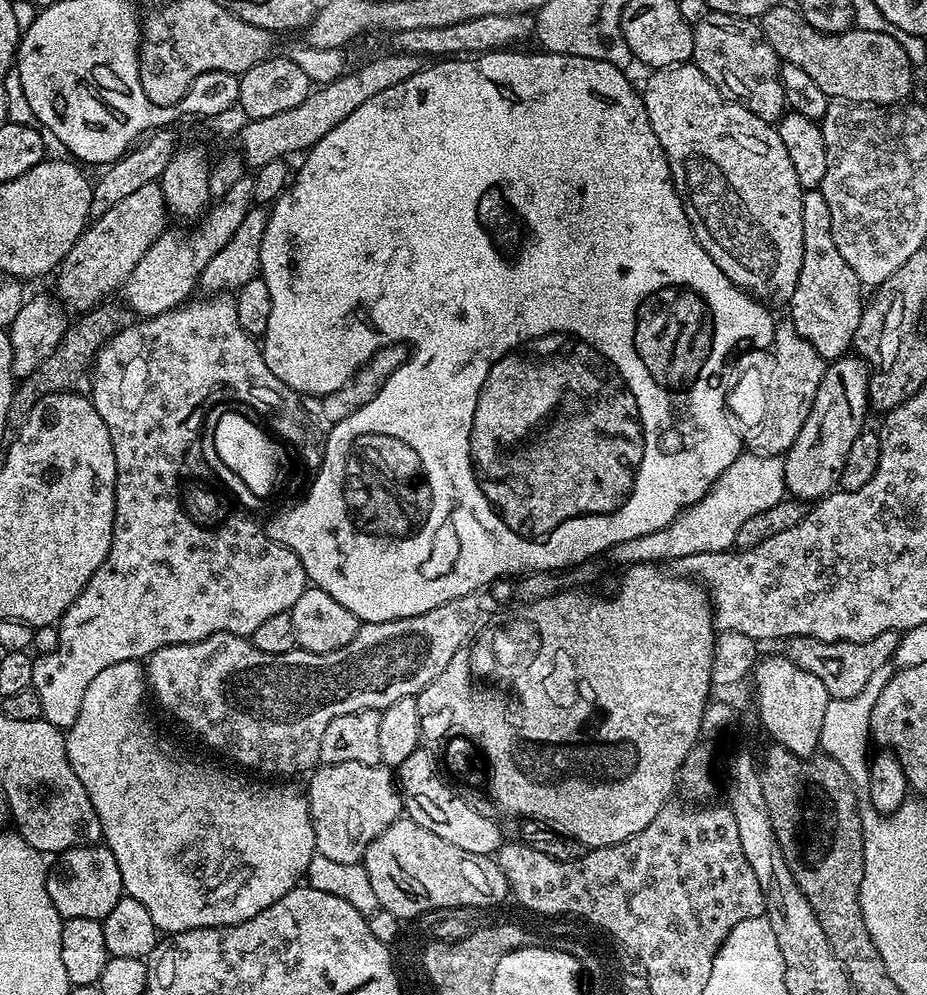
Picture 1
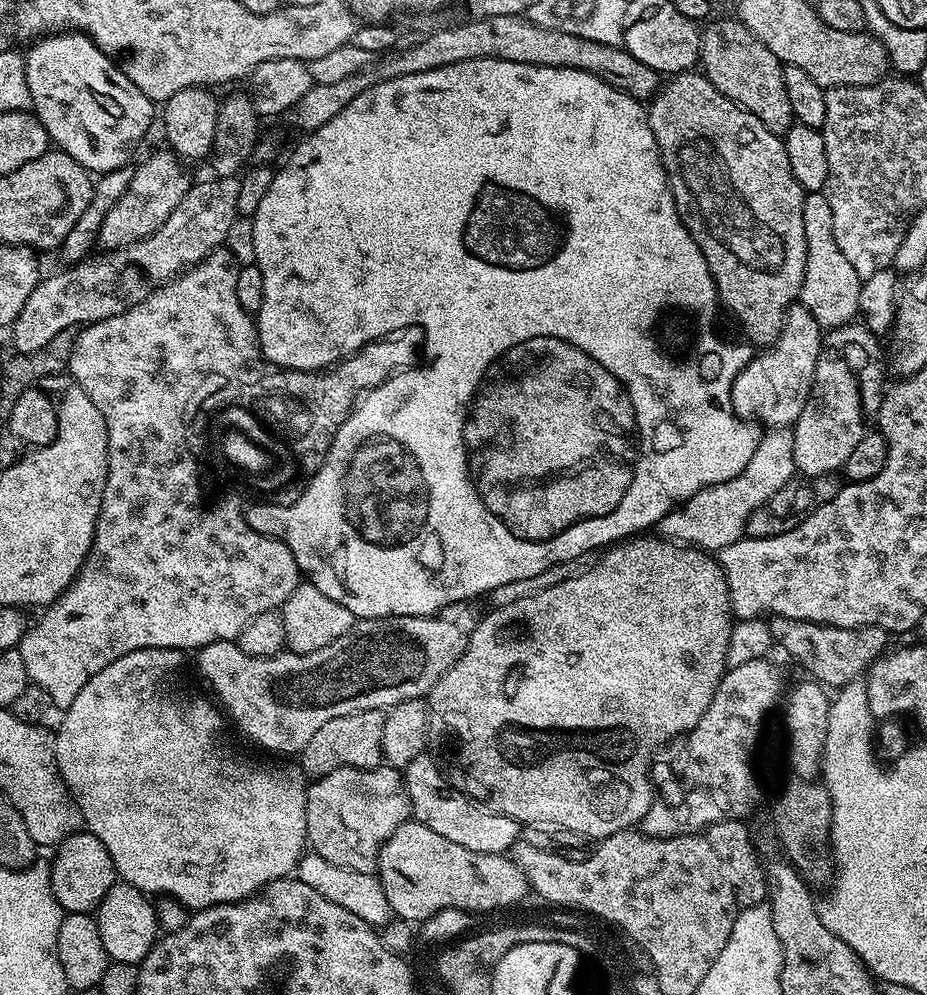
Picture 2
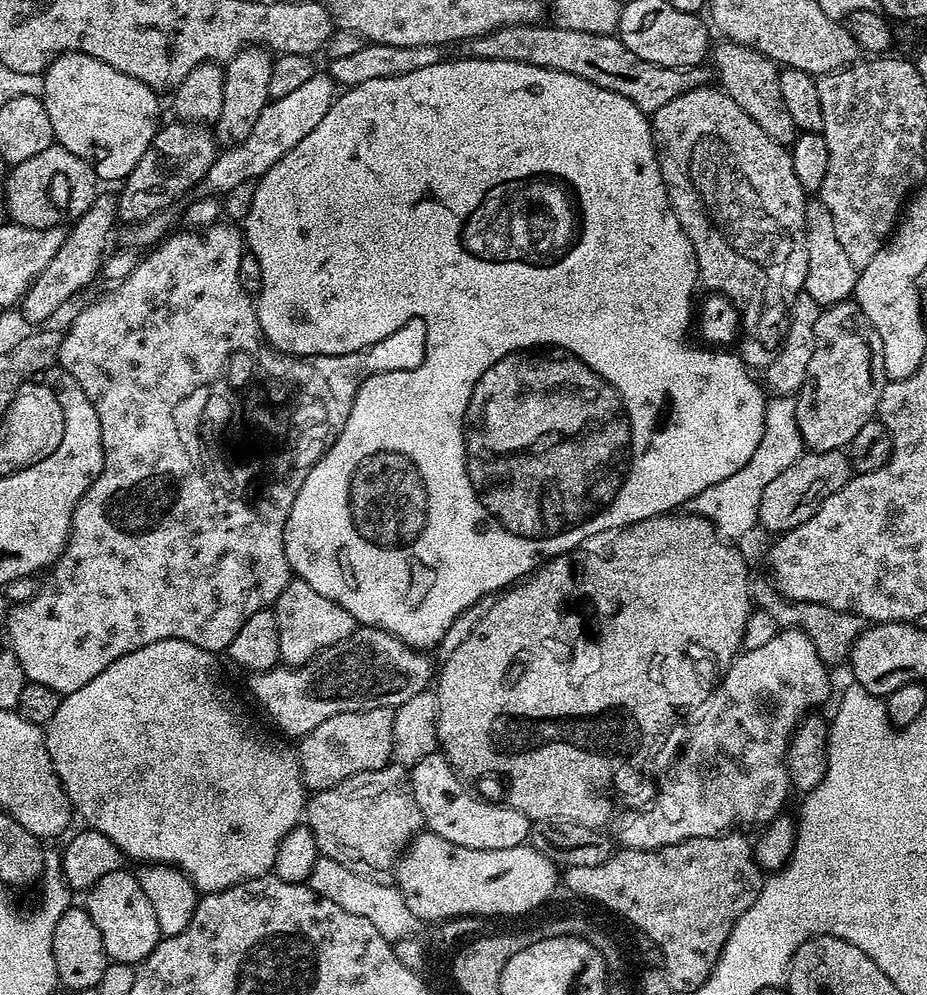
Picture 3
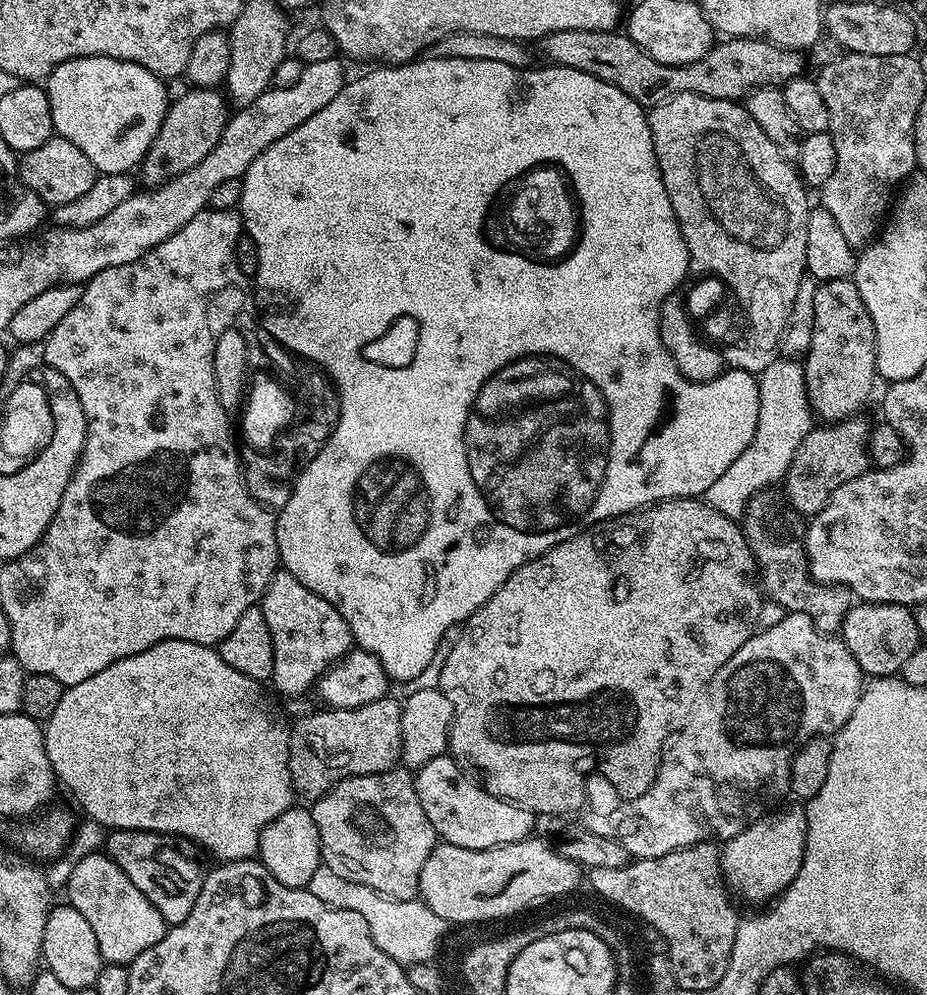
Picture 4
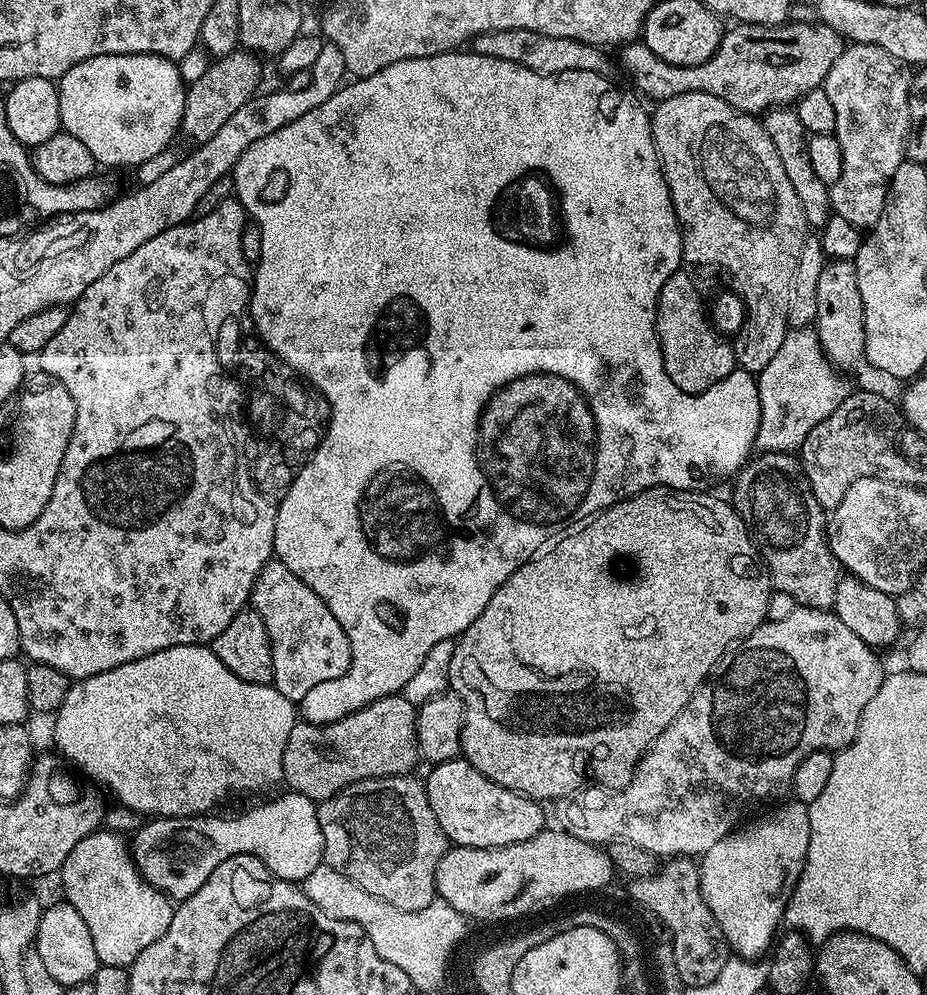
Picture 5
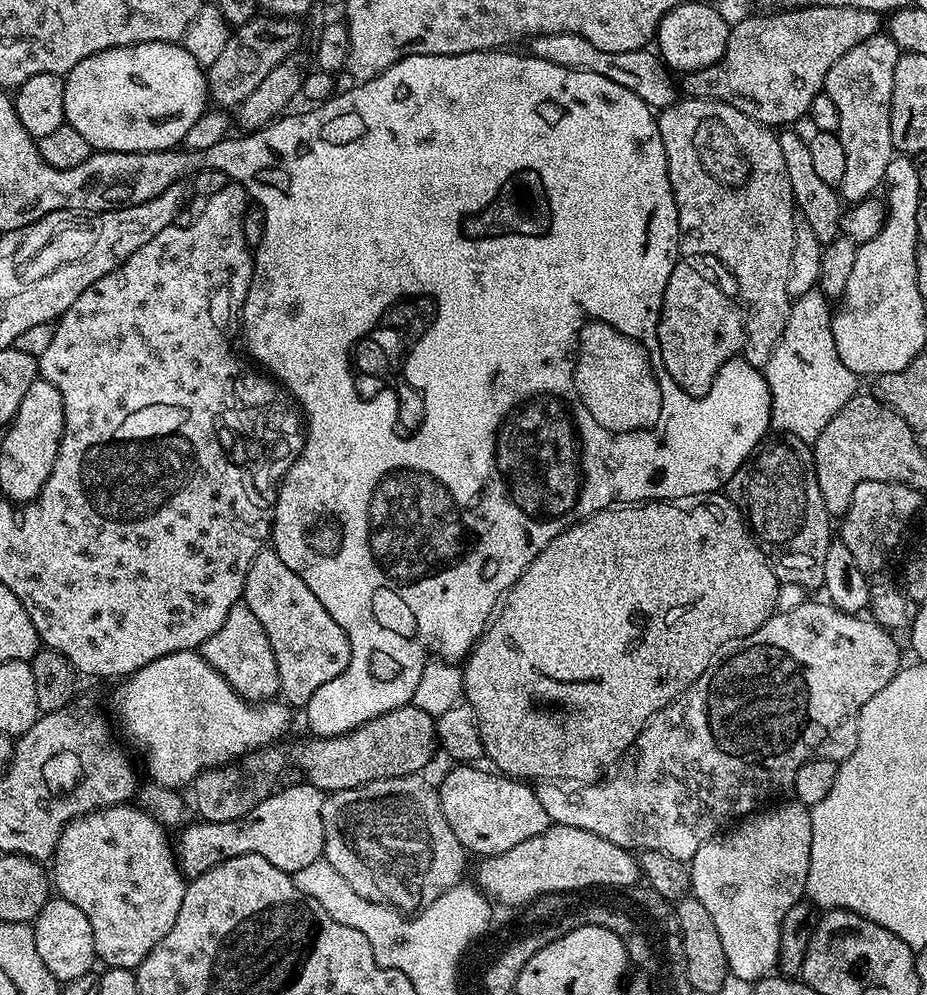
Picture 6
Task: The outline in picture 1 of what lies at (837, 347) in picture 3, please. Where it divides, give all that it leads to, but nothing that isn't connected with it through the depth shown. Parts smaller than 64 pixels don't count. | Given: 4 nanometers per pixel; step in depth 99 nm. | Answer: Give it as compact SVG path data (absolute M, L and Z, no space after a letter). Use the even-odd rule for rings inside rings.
M852 355L839 356L825 367L818 394L814 394L814 406L810 406L810 414L806 422L802 422L802 430L798 430L798 438L794 438L791 448L783 457L787 495L801 502L823 500L839 485L842 466L846 466L846 454L850 454L854 438L865 431L864 419L870 413L870 368Z

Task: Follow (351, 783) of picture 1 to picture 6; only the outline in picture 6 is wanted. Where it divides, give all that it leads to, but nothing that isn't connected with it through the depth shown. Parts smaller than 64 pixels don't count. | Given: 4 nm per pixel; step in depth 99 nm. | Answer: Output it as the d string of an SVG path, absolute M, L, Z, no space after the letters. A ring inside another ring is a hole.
M420 774L411 776L395 776L394 778L382 778L374 782L366 782L354 786L350 790L342 790L325 795L324 805L322 806L322 830L324 831L324 854L323 859L330 862L330 866L334 866L334 870L338 870L338 874L342 874L342 878L346 878L346 882L350 882L350 886L354 886L354 890L358 890L358 894L362 894L362 898L366 898L375 904L386 904L389 908L396 909L397 912L405 914L415 914L421 908L430 906L430 902L434 902L434 898L438 898L442 894L446 894L446 890L450 890L454 885L461 883L464 872L464 856L466 857L466 849L458 842L458 838L454 838L454 830L450 830L450 822L446 822L446 814L442 814L442 802L440 801L440 793L435 783L431 784L425 777Z

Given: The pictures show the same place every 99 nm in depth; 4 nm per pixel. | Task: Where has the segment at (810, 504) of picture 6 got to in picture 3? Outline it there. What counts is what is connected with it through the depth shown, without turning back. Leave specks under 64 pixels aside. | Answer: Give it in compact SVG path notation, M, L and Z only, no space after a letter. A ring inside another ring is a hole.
M767 579L751 581L752 586L752 603L757 609L767 612L780 630L785 628L797 628L799 632L805 632L810 638L810 642L814 642L814 650L818 650L818 658L822 658L824 663L829 666L835 666L849 659L852 655L852 647L859 636L864 633L866 622L860 616L855 616L852 612L843 612L842 610L834 610L830 606L822 606L814 602L794 602L788 600L779 592Z

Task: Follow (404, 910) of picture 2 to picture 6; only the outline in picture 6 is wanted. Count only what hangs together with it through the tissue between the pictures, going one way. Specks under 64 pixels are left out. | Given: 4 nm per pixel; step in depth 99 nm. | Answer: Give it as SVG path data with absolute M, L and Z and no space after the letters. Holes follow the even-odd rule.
M552 824L542 834L534 834L534 838L526 838L526 842L518 842L518 846L479 863L475 883L481 892L500 900L514 900L518 892L534 892L534 884L544 884L544 895L550 895L552 878L570 876L570 892L579 893L581 888L596 888L599 884L604 890L628 890L642 876L637 857L629 849L590 834L590 830L561 824Z

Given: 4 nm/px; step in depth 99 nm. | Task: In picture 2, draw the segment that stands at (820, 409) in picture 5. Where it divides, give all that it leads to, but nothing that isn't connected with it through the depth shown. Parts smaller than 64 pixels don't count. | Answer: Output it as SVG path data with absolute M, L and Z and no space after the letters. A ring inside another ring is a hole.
M791 427L765 431L758 450L754 450L754 458L746 462L746 468L740 474L702 489L666 513L658 525L659 535L665 540L695 546L709 554L719 553L720 549L745 535L744 527L750 514L754 514L758 506L766 504L771 496L778 494L782 486L792 483L796 475Z

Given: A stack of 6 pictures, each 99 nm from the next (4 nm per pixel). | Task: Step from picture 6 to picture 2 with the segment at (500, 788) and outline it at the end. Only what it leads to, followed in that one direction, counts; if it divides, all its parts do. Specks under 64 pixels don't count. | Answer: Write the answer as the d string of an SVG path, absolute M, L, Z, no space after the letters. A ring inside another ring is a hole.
M425 754L414 758L408 767L403 769L404 785L412 803L412 816L420 823L430 826L434 834L442 834L442 838L450 838L450 842L458 842L466 850L474 850L478 854L508 854L515 849L521 839L522 825L514 818L492 811L483 803L475 804L468 796L463 796L456 788L448 785L440 768Z

